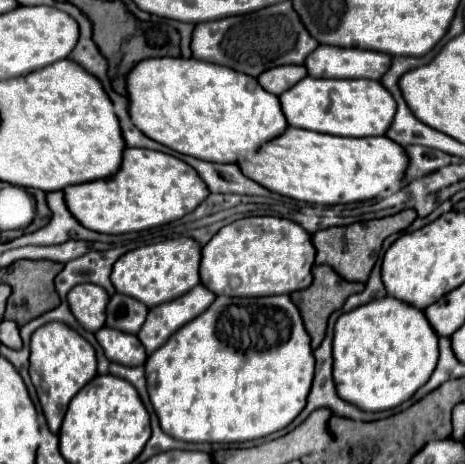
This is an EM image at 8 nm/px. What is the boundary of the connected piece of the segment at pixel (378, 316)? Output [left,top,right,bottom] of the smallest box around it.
[334,298,438,412]

